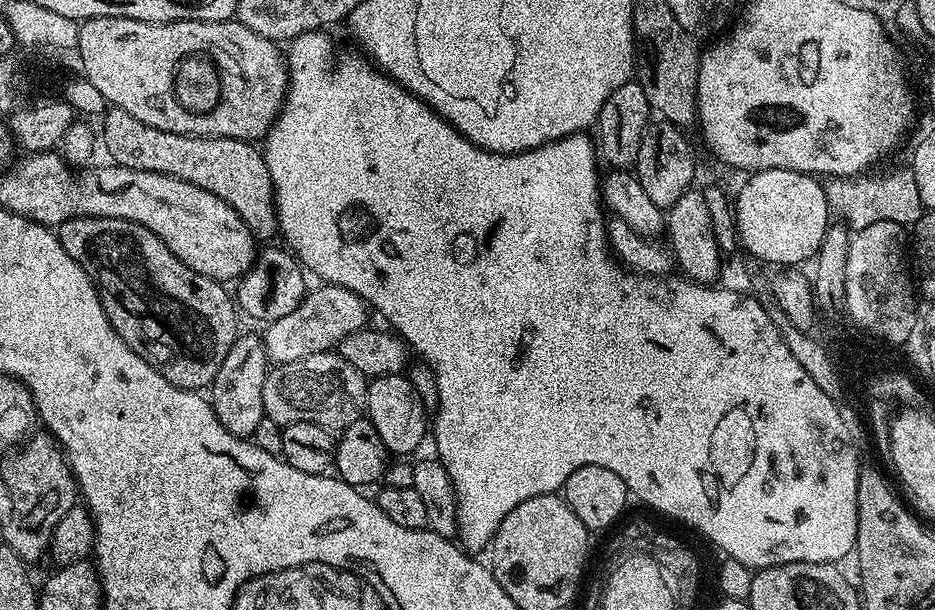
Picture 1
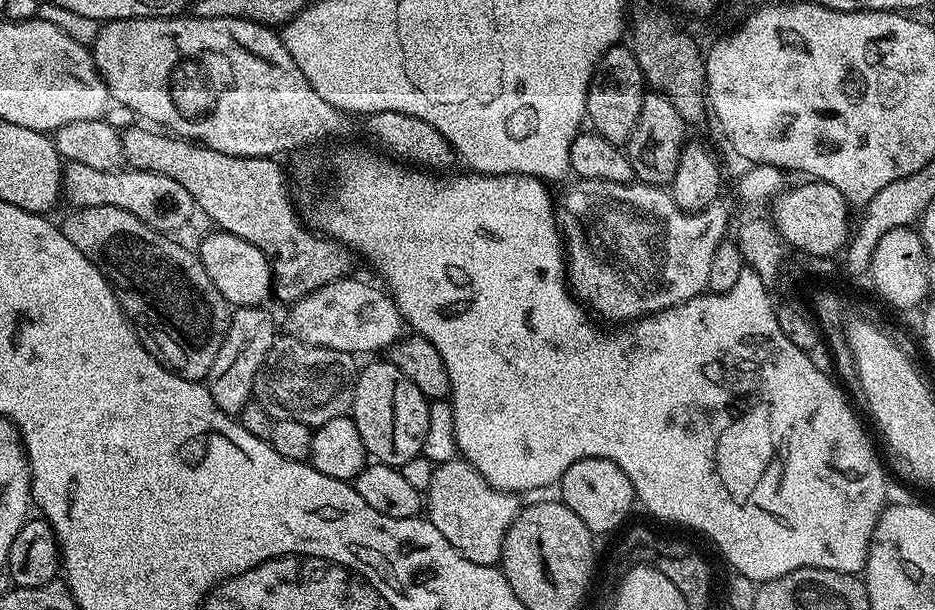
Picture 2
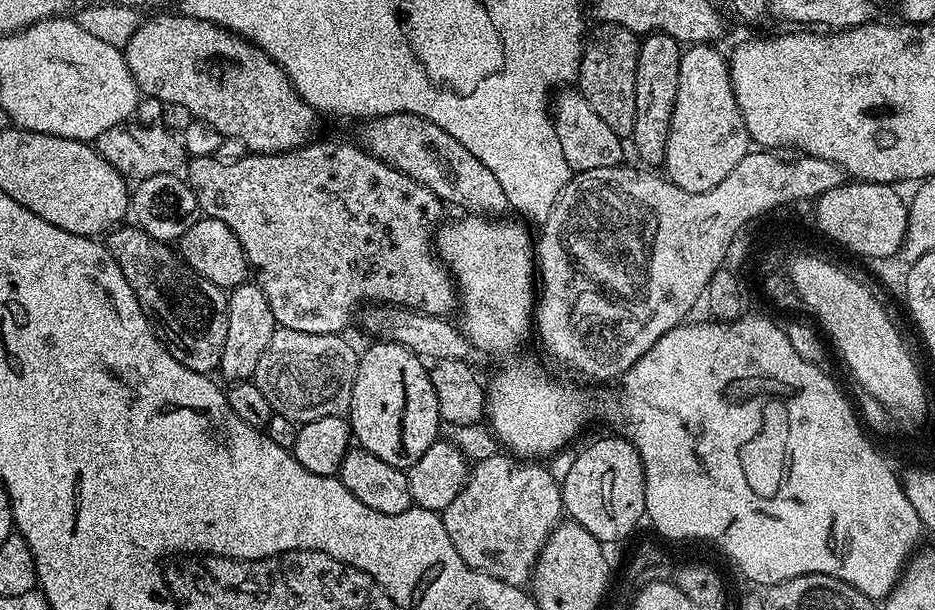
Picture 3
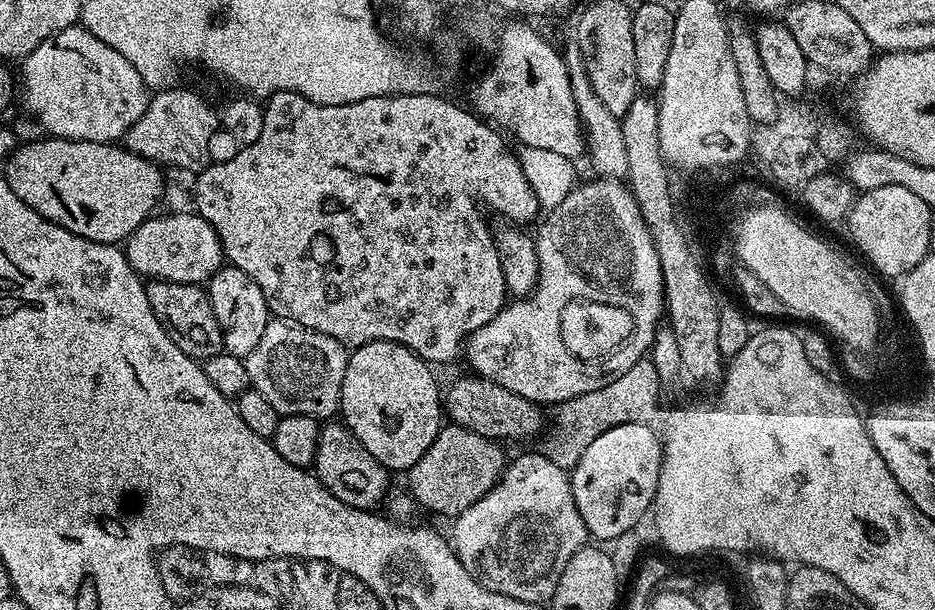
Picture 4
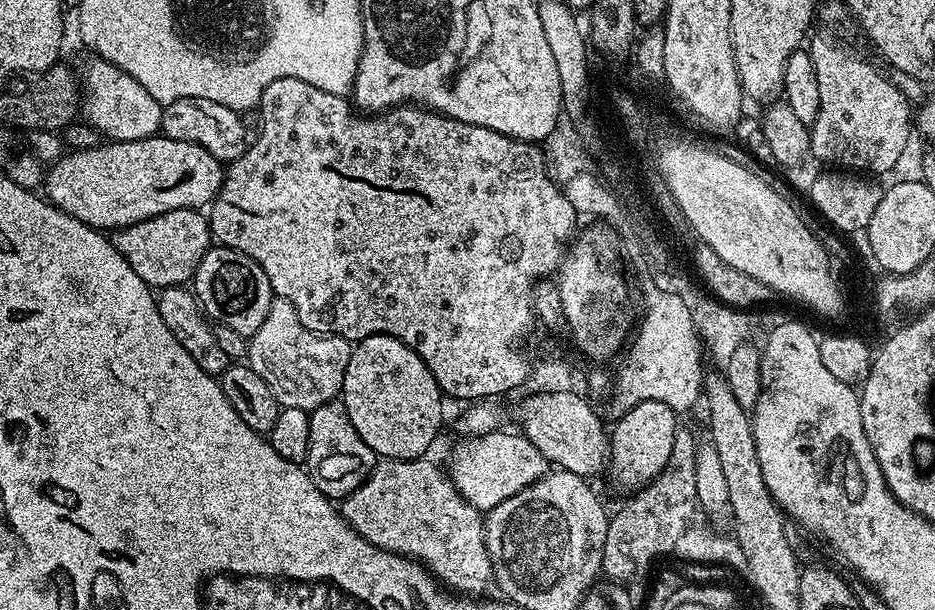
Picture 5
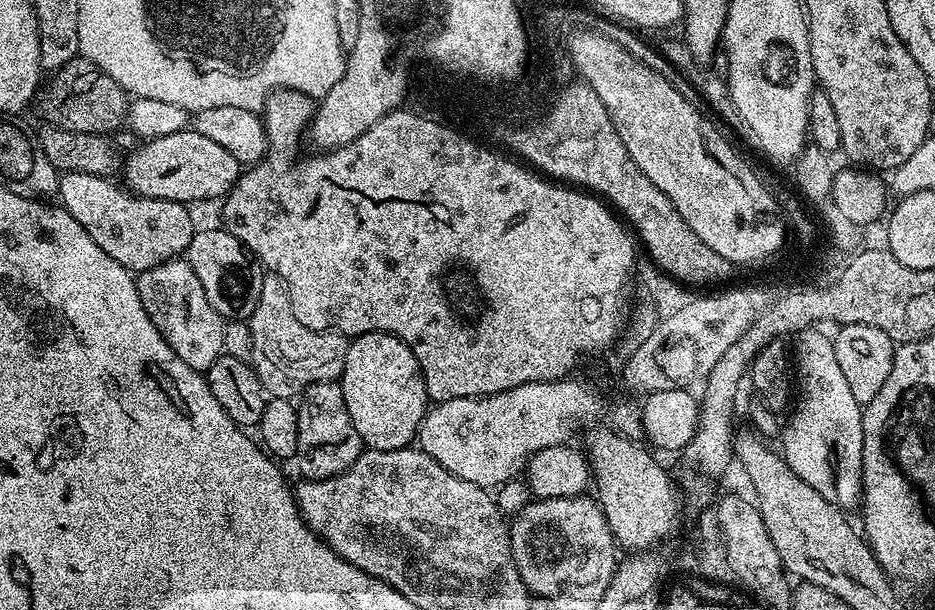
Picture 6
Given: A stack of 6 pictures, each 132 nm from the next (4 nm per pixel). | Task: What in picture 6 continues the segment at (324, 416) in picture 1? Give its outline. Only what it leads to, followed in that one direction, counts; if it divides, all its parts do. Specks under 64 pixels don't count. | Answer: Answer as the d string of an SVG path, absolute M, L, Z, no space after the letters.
M264 274L258 304L248 320L254 334L254 354L251 365L262 382L265 393L277 400L299 397L310 385L323 380L339 381L346 366L349 337L341 332L319 332L302 326L294 314L286 282L271 274Z

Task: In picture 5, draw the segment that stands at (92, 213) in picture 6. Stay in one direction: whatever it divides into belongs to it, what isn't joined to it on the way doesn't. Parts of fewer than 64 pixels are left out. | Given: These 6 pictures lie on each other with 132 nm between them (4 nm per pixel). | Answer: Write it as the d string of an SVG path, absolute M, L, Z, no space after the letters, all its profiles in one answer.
M179 208L158 214L149 220L132 224L115 233L114 243L122 258L130 262L130 270L153 290L187 285L199 268L199 263L213 243L207 215L194 208Z

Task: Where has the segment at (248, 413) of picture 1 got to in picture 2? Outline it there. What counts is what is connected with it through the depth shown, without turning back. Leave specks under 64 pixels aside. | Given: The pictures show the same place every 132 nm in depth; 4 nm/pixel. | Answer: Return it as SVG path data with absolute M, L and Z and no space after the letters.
M265 307L236 308L228 324L227 336L206 377L208 392L223 412L239 414L253 399L256 376L276 343L274 320Z

